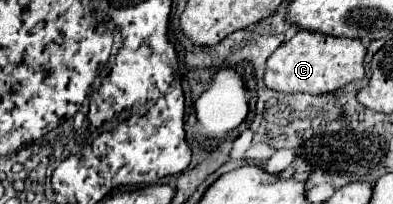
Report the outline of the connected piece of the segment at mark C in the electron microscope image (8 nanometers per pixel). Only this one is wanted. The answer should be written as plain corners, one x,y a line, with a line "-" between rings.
301,29
293,39
285,41
269,57
267,69
265,69
265,83
269,89
283,91
283,93
331,93
335,89
345,87
351,81
365,77
365,67
363,67
365,53
367,53
367,47
359,39
331,37
331,35
323,35
323,33
307,33
305,29

